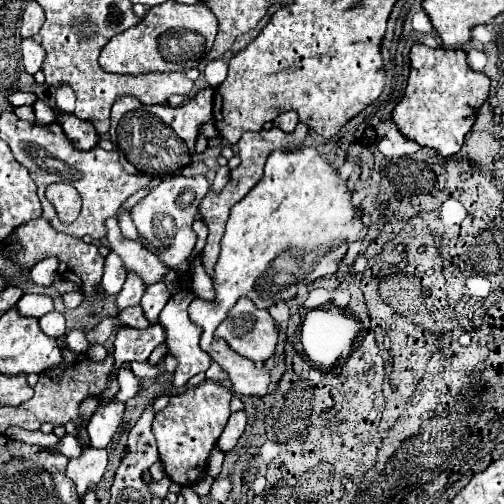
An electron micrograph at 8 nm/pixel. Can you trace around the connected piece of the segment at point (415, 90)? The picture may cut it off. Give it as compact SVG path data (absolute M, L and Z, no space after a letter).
M414 44L410 50L410 60L412 68L406 94L396 104L392 118L406 138L418 142L420 146L434 148L438 154L452 156L460 152L464 136L476 122L478 108L488 98L490 78L484 72L474 72L468 66L464 50Z

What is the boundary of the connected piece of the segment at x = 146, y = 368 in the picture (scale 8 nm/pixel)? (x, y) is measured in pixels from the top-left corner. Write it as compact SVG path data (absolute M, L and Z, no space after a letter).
M133 361L131 362L131 369L139 378L157 378L161 374L161 370L157 365L150 366L146 362Z

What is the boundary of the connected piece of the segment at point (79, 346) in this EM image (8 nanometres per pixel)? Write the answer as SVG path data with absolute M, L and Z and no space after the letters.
M80 330L68 332L68 334L66 334L66 340L68 340L68 348L70 348L70 350L76 350L76 352L82 352L82 354L84 354L84 352L90 348L88 340L84 340L84 332L80 332Z

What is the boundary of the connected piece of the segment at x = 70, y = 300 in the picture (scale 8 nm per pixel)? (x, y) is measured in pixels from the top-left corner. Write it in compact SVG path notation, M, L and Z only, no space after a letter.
M82 290L66 292L66 294L62 296L62 300L64 300L64 306L66 306L66 308L78 308L78 306L84 302L84 292L82 292Z

